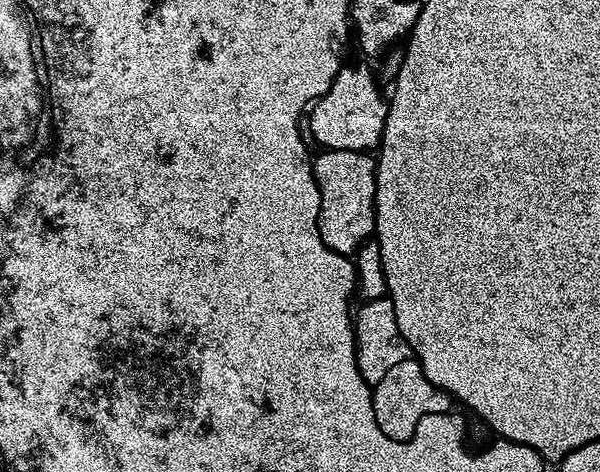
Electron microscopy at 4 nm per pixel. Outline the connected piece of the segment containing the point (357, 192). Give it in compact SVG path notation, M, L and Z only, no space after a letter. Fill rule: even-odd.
M322 150L321 156L313 159L313 176L319 185L321 212L319 213L319 233L321 239L332 251L340 255L352 256L362 243L374 234L377 225L375 193L377 192L377 161L368 151Z

